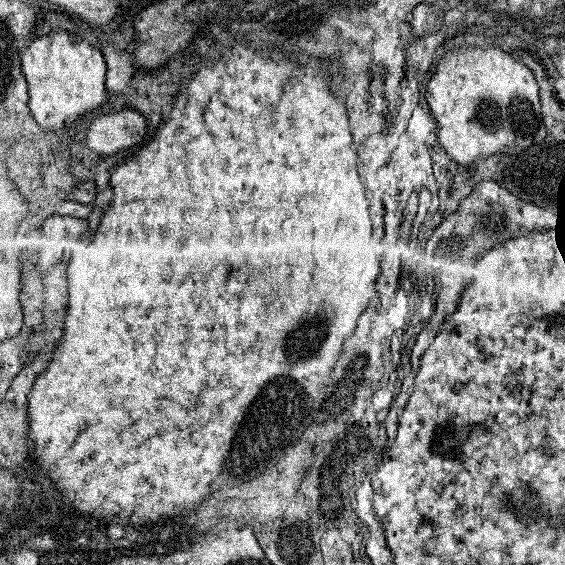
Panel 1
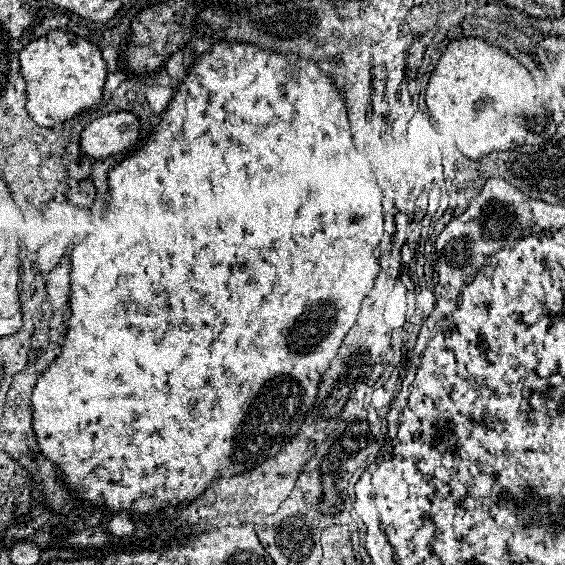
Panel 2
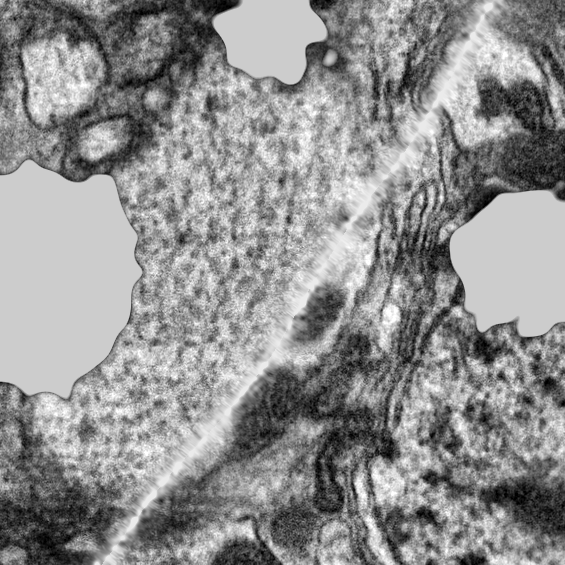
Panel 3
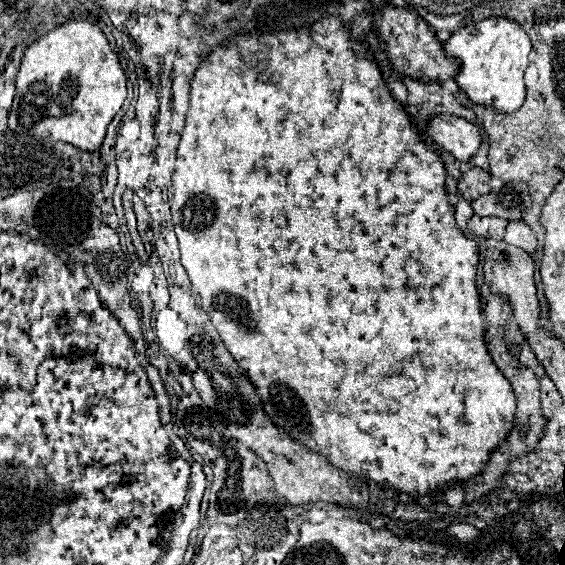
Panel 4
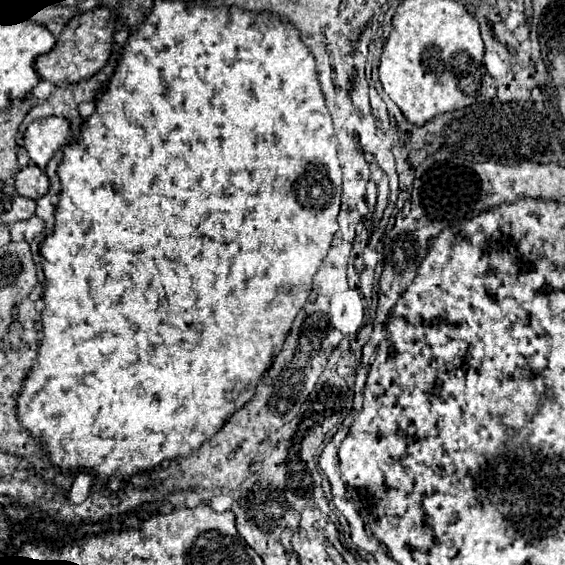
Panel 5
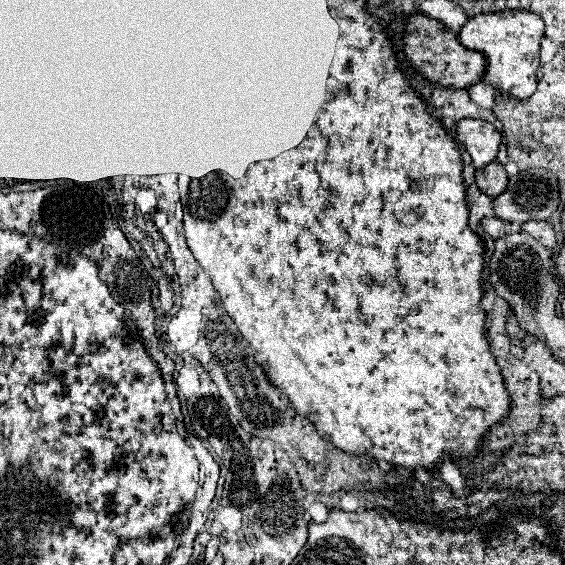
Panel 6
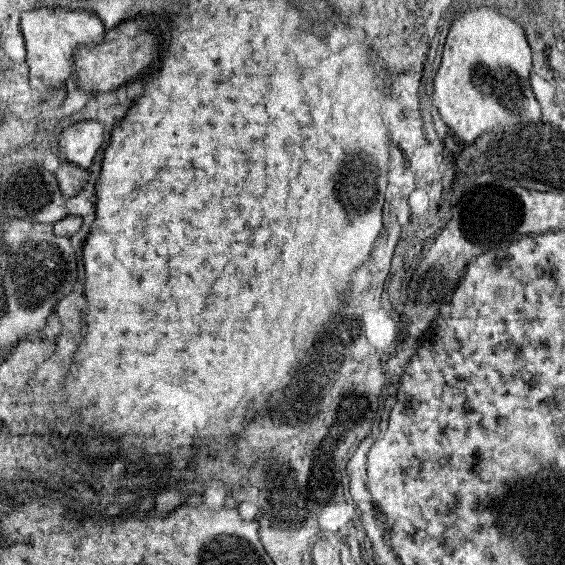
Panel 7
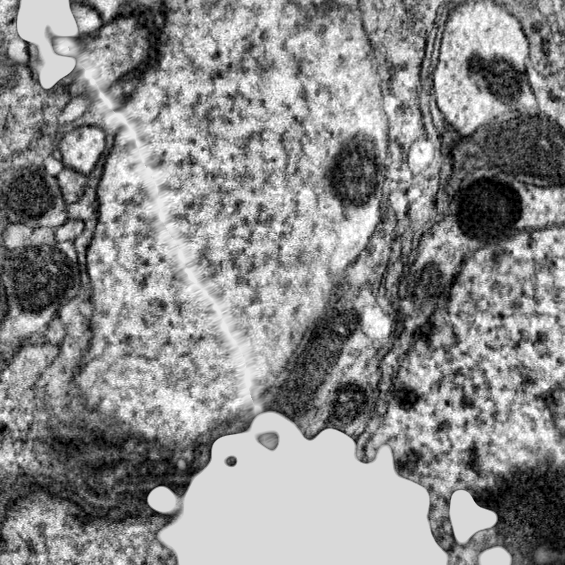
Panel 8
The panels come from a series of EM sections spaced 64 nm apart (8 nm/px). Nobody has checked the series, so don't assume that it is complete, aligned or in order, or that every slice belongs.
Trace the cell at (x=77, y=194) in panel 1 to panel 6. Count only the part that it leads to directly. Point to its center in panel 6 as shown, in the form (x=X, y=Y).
(x=492, y=181)

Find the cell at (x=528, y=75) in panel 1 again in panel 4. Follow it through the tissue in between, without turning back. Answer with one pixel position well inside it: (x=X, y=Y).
(x=69, y=87)

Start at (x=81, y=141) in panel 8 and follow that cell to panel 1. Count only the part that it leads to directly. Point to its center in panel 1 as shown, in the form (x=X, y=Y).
(x=112, y=134)

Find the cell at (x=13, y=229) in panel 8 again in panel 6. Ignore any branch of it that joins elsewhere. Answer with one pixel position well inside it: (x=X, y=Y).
(x=541, y=230)

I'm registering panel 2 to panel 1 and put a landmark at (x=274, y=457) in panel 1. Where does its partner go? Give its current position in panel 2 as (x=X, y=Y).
(x=275, y=454)

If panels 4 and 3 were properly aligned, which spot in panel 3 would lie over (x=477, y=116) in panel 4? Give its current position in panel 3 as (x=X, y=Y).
(x=72, y=122)

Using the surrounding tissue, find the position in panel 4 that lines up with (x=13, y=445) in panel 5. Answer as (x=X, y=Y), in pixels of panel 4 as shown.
(x=514, y=442)

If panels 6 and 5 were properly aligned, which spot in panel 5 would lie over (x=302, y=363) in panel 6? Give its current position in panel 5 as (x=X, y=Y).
(x=230, y=352)

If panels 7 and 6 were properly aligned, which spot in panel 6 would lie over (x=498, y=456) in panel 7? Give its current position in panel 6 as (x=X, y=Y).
(x=66, y=456)

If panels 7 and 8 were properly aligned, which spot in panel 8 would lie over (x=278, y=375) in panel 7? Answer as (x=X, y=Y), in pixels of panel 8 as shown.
(x=275, y=370)

